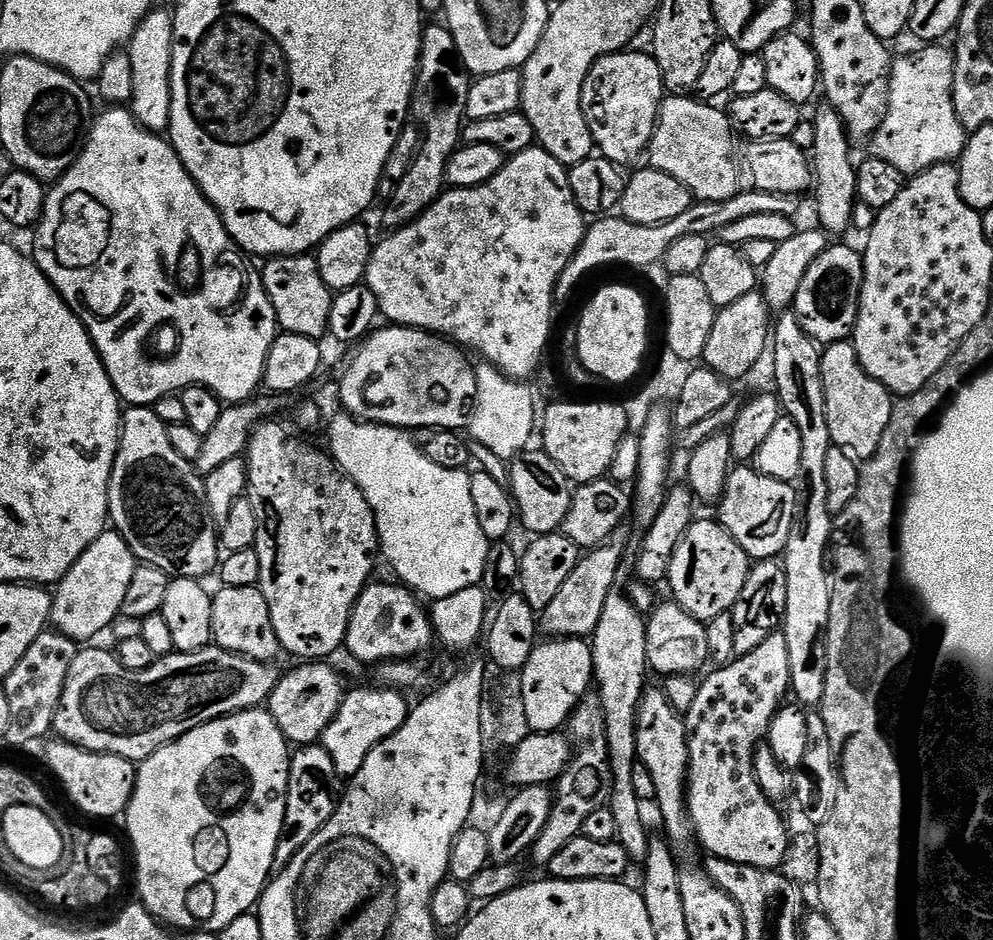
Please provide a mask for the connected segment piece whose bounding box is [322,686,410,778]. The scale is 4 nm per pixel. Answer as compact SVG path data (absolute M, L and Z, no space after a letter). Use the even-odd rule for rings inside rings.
M379 686L380 688L356 688L345 695L342 706L338 710L336 717L326 726L322 743L324 749L334 758L336 773L342 778L350 778L358 774L362 762L366 762L366 754L374 750L402 722L406 722L410 711L410 704L404 701L403 691L392 686Z

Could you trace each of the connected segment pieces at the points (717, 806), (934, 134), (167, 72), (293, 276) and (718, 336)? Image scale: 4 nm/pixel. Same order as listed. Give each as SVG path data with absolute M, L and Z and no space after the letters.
M775 630L768 634L768 637L762 642L757 649L745 656L736 656L731 662L717 667L716 672L712 672L705 678L704 684L699 685L693 705L690 706L686 713L686 727L688 730L688 813L692 815L692 826L694 829L695 839L709 853L709 857L717 860L725 860L726 862L738 862L742 866L754 866L755 868L771 868L779 869L784 861L784 857L788 852L790 841L790 832L784 829L784 820L780 817L780 812L776 809L777 805L773 803L758 786L758 782L754 778L754 754L756 753L756 745L758 741L767 733L771 726L772 717L782 707L785 701L786 693L789 691L788 682L788 655L786 654L786 638L783 631Z
M924 46L920 56L893 59L886 81L888 107L884 121L871 137L871 155L890 162L905 178L917 176L935 164L959 161L966 143L966 129L960 124L952 101L952 79L956 65L953 53L944 46Z
M161 6L147 12L136 27L136 33L126 45L130 66L134 73L134 94L130 111L135 120L148 132L164 134L170 126L172 109L172 55L174 54L173 13Z
M305 254L302 256L274 256L267 261L262 268L264 289L274 306L276 322L281 333L302 334L302 338L323 341L323 336L329 335L328 323L330 322L330 310L332 309L333 291L322 282L322 274L316 265L315 255Z
M754 291L717 311L710 338L706 338L706 350L702 360L706 367L725 376L729 382L737 382L736 380L742 379L763 356L765 359L769 348L770 312L761 293Z

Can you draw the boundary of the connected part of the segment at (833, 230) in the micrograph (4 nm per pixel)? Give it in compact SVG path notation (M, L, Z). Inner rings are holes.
M823 106L811 121L814 126L814 146L810 149L810 163L814 173L816 192L816 220L821 232L832 238L844 238L851 229L851 214L858 203L856 198L856 164L852 160L850 137L844 119L831 106Z

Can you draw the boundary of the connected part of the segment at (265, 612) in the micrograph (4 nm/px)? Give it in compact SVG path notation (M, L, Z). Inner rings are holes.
M221 587L219 591L212 598L212 639L215 647L251 660L275 661L275 656L281 655L282 649L278 634L274 634L274 622L270 622L270 606L266 606L266 598L259 587Z

